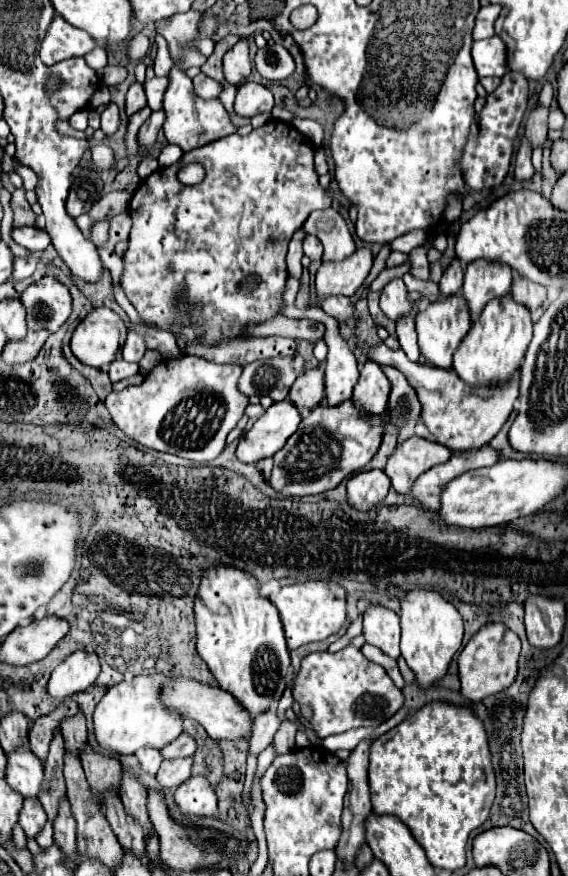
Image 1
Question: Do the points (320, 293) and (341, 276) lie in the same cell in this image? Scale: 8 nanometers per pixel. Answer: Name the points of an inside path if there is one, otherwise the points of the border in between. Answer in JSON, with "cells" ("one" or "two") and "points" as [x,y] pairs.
{"cells":"one","points":[[331,286]]}

